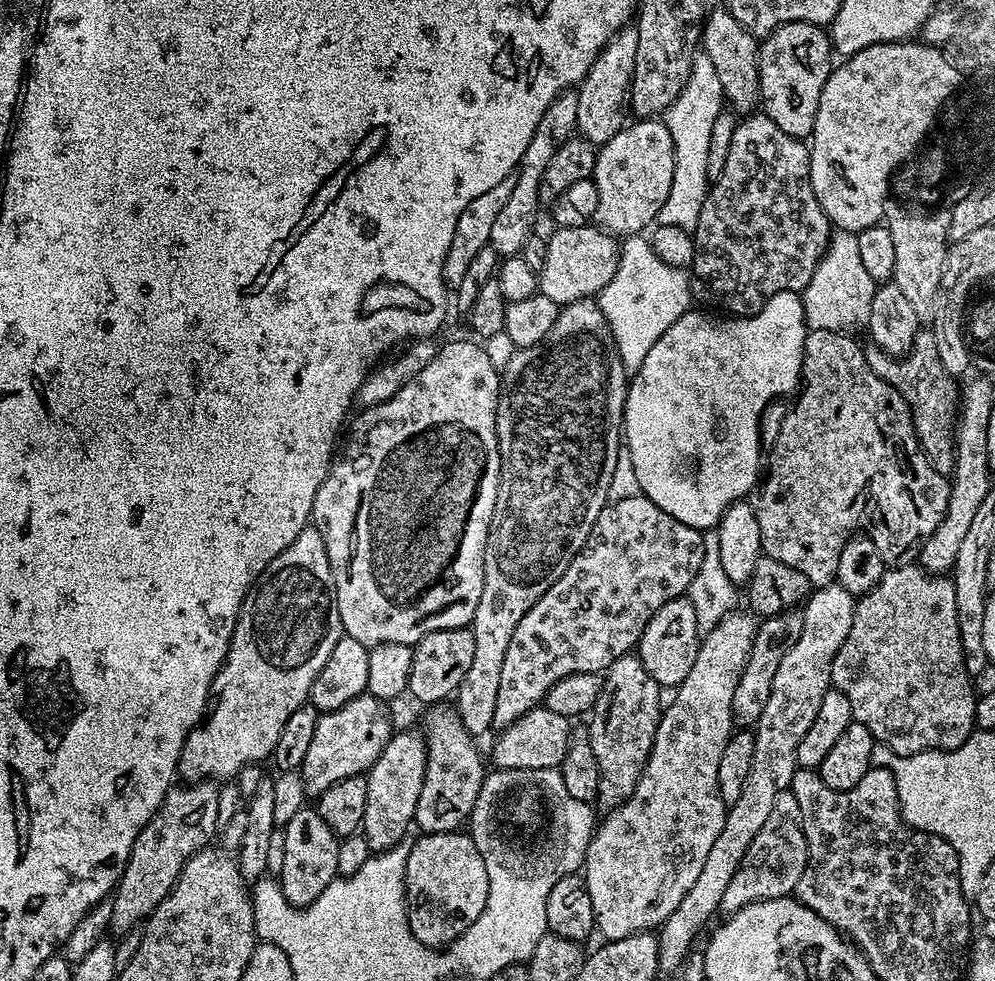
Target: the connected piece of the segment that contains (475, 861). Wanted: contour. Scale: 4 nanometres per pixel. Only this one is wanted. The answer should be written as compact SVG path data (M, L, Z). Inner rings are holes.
M464 830L430 832L419 838L413 839L410 858L406 858L404 901L408 907L408 921L418 942L422 942L427 948L443 950L453 944L477 920L478 914L482 914L486 898L490 894L488 862L480 853L480 844L472 841Z

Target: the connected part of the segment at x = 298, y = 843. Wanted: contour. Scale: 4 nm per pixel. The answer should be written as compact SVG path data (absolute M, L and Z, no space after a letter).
M312 806L298 810L298 814L294 814L294 818L290 818L290 822L283 825L282 831L286 838L286 854L282 858L278 873L280 889L294 907L305 908L336 879L340 840L334 830L330 830L330 826L322 822L322 818Z

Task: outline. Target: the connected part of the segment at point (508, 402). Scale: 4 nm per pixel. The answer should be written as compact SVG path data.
M581 299L573 304L563 305L546 338L541 344L535 344L529 348L516 350L510 362L502 371L500 382L500 401L496 411L496 433L498 434L498 446L500 447L500 481L498 482L498 498L494 502L494 514L490 518L490 530L486 538L486 550L484 551L484 585L482 586L482 598L478 598L478 610L474 610L474 618L471 622L474 634L474 658L470 670L466 670L466 678L462 678L460 687L454 693L454 707L460 716L462 726L474 738L480 738L484 731L489 731L494 722L494 706L498 703L498 681L502 674L502 662L506 658L506 649L510 647L510 637L513 636L518 622L562 578L566 566L582 550L598 514L608 505L608 491L610 490L610 478L614 478L614 462L618 462L618 450L622 447L622 433L624 431L624 403L628 397L628 385L630 373L622 366L622 358L616 349L616 343L612 337L610 326L606 318L600 313L595 299Z

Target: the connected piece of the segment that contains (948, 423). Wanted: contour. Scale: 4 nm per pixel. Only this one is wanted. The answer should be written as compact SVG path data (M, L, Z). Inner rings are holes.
M922 330L914 338L910 350L899 358L886 354L880 348L868 346L864 348L864 357L878 374L892 387L898 390L898 394L912 412L914 430L921 448L924 449L926 458L938 470L938 474L951 477L952 469L956 467L956 446L954 443L954 429L958 419L958 405L962 395L961 389L956 384L950 373L940 363L938 346L936 345L936 332Z

